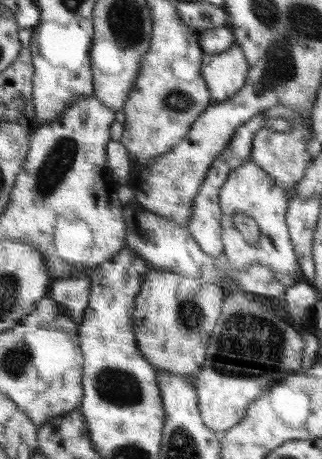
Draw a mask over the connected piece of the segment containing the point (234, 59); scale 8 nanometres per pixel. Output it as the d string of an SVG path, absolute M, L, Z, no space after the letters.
M236 44L221 53L203 53L201 57L202 77L217 102L226 101L239 91L248 70L245 55Z

